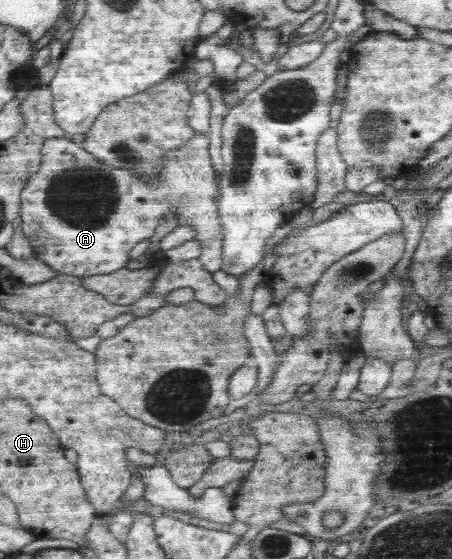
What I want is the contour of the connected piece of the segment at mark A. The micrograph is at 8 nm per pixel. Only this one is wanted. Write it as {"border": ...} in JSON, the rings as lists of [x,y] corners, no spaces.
{"border":[[[195,131],[195,133],[187,140],[187,143],[184,143],[181,147],[172,149],[165,154],[166,158],[162,162],[163,165],[161,166],[161,169],[157,170],[159,173],[156,173],[155,177],[149,181],[150,178],[141,177],[134,171],[123,171],[121,168],[102,164],[100,161],[96,160],[94,155],[86,152],[86,149],[84,149],[81,144],[74,143],[72,139],[54,137],[45,140],[41,148],[41,167],[26,183],[26,186],[22,189],[20,195],[21,205],[19,208],[19,219],[21,225],[19,227],[22,229],[23,235],[28,239],[28,242],[34,251],[34,256],[37,259],[39,258],[43,263],[46,263],[50,268],[67,275],[83,277],[108,274],[109,272],[120,270],[125,266],[130,260],[128,252],[134,248],[135,244],[138,244],[138,242],[142,240],[149,239],[154,234],[157,226],[161,223],[161,220],[165,218],[167,214],[173,212],[173,214],[177,216],[177,221],[180,226],[192,226],[192,228],[196,230],[193,240],[196,240],[196,242],[199,242],[200,244],[200,256],[197,259],[203,264],[204,270],[207,270],[210,274],[220,271],[223,263],[223,229],[221,228],[219,212],[217,211],[219,182],[216,180],[216,173],[214,173],[214,167],[210,160],[208,145],[209,138],[204,133]]]}

